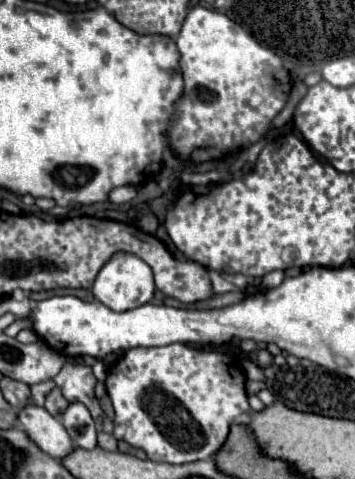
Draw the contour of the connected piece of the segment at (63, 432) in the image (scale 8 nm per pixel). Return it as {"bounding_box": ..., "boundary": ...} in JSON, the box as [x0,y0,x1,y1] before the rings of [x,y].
{"bounding_box":[19,405,75,459],"boundary":[[[29,405],[27,409],[21,409],[19,425],[23,425],[27,435],[55,459],[63,459],[75,451],[75,443],[63,423],[47,413],[45,407]]]}

